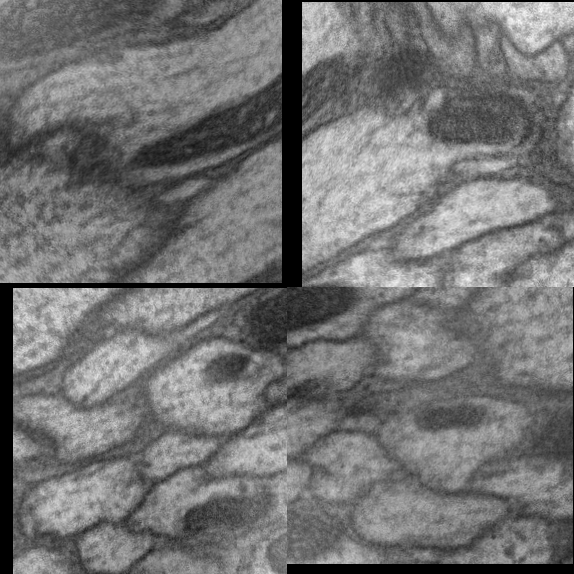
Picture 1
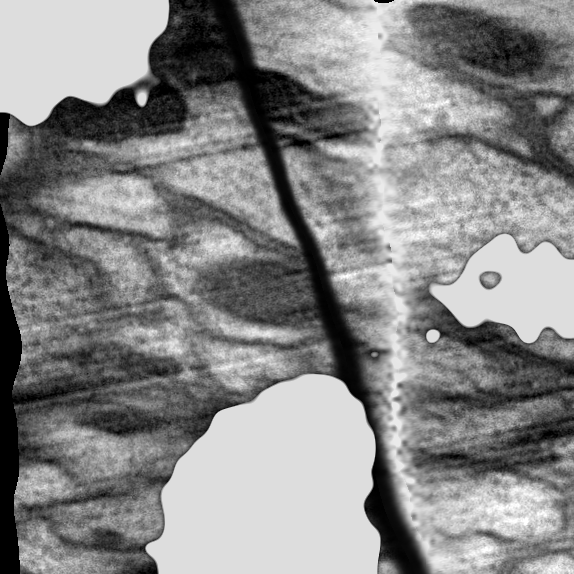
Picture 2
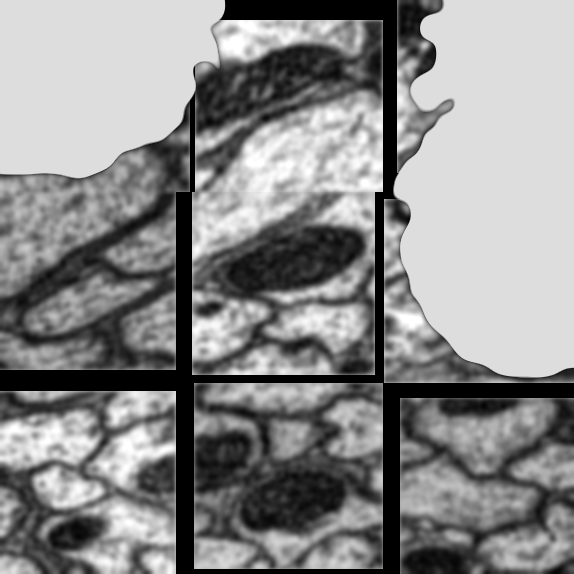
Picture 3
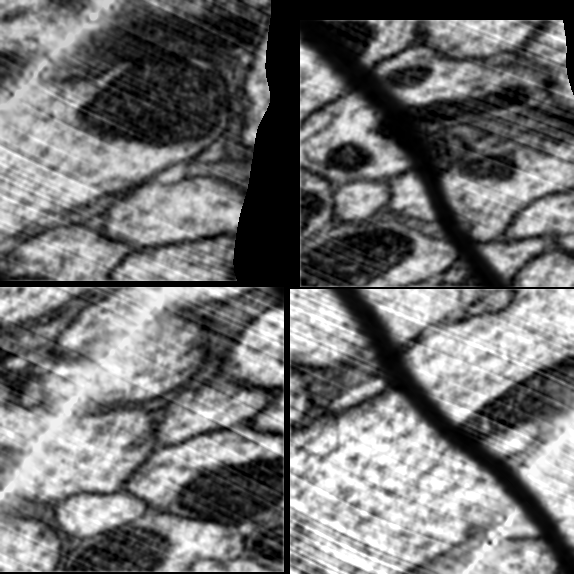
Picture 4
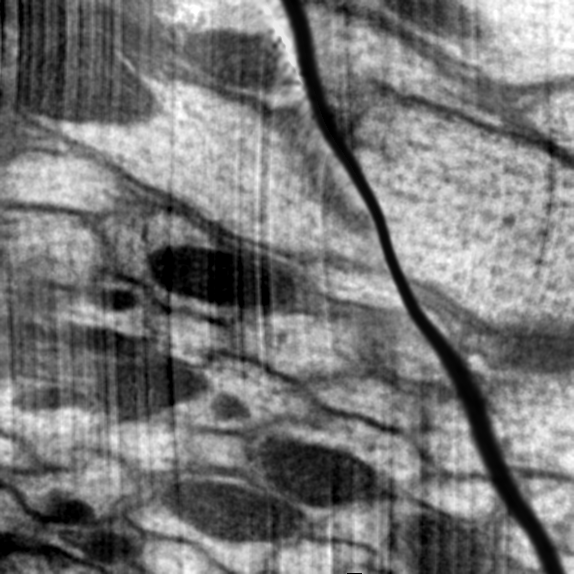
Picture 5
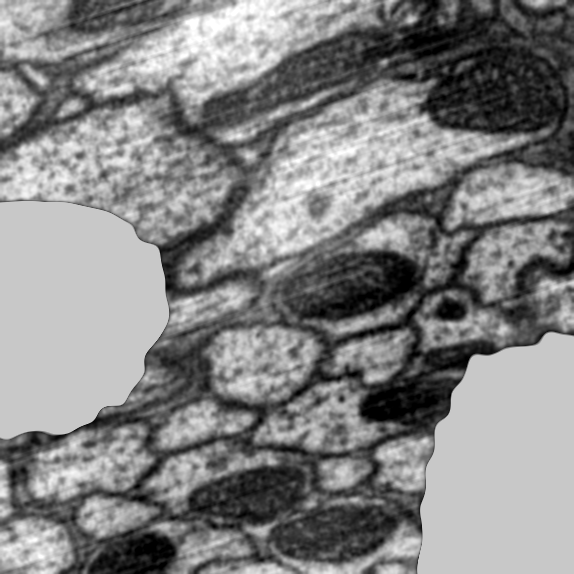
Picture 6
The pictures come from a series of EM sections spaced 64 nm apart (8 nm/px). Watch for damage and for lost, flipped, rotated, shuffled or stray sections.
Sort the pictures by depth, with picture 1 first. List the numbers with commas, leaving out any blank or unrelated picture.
1, 3, 2, 6, 5, 4

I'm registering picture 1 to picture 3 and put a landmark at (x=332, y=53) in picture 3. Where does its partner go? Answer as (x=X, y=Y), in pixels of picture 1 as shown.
(x=353, y=57)

